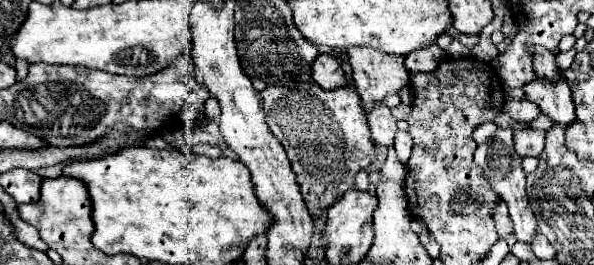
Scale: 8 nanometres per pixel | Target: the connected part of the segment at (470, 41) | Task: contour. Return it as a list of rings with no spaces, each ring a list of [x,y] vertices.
[[[447,27],[447,31],[445,31],[447,35],[451,35],[451,37],[459,40],[462,44],[464,44],[467,48],[472,49],[479,42],[479,35],[465,35],[455,31],[455,27]]]

